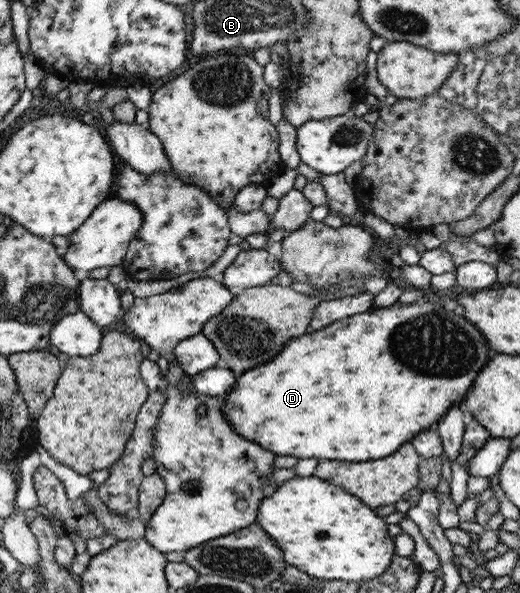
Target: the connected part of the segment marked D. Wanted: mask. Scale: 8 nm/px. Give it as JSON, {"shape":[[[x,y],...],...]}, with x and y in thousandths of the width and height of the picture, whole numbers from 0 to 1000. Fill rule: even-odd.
{"shape":[[[821,499],[813,509],[758,511],[740,519],[712,521],[658,536],[615,556],[592,558],[573,570],[554,573],[544,582],[544,590],[533,600],[527,600],[529,610],[521,607],[521,610],[510,610],[502,617],[479,621],[452,637],[452,648],[440,658],[442,664],[429,669],[429,703],[440,710],[440,717],[448,720],[448,727],[456,734],[463,734],[467,740],[498,747],[506,757],[531,767],[565,769],[575,774],[610,772],[610,776],[702,779],[756,766],[767,752],[779,749],[779,745],[788,745],[798,732],[806,732],[806,727],[821,725],[829,715],[848,708],[856,695],[890,678],[898,654],[904,654],[913,634],[929,621],[929,614],[935,614],[940,597],[956,595],[940,590],[935,572],[894,535],[875,530],[875,526],[852,523],[850,516],[831,513],[831,509],[827,499]]]}

